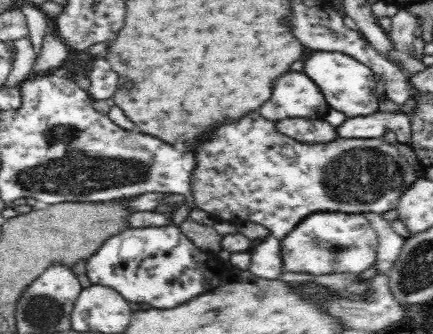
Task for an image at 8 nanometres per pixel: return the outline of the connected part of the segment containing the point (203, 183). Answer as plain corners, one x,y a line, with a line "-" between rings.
252,110
244,113
238,118
225,118
211,133
202,136
202,140
196,144
194,150
195,165
189,174
189,185
192,191
192,200
200,210
207,212
214,220
245,220
245,222
254,222
262,224
270,234
276,238
284,238
288,232
292,232
304,218
317,213
344,212
344,214
364,214
373,212
374,214
384,214
388,210
396,209
399,203
400,195
417,179
416,170
407,163
404,156
401,155
394,144
388,144
381,138
344,138
338,137
336,140
325,143
307,143
300,142
295,138
284,134
279,129
277,121
264,118
259,111

